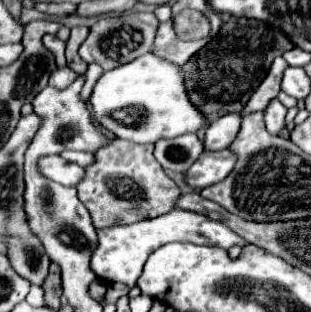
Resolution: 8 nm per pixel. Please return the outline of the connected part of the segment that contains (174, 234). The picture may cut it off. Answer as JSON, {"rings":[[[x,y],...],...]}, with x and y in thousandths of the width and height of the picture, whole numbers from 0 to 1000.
{"rings":[[[556,673],[492,705],[453,705],[415,724],[363,724],[363,731],[318,737],[318,788],[299,808],[293,859],[338,904],[389,904],[428,923],[441,910],[441,891],[460,872],[460,853],[479,814],[543,776],[621,776],[621,782],[659,782],[659,788],[704,788],[723,801],[736,801],[743,788],[781,795],[801,782],[788,763],[756,750],[736,724],[723,724],[704,705],[678,705],[672,692],[608,679],[608,673]]]}

